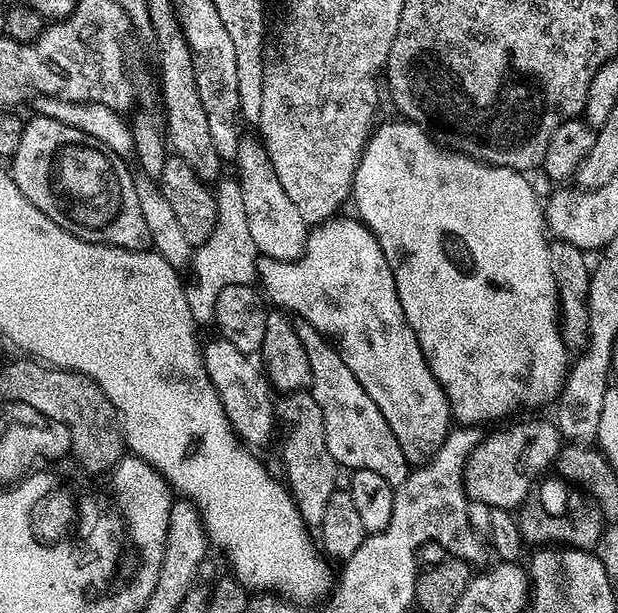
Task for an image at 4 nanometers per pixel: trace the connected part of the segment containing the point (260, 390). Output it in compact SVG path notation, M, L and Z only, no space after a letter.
M213 337L202 347L204 368L208 380L214 385L216 396L222 401L222 409L228 418L228 424L237 439L249 448L264 447L274 439L274 397L272 399L270 385L259 366L249 356L243 355L230 341Z

